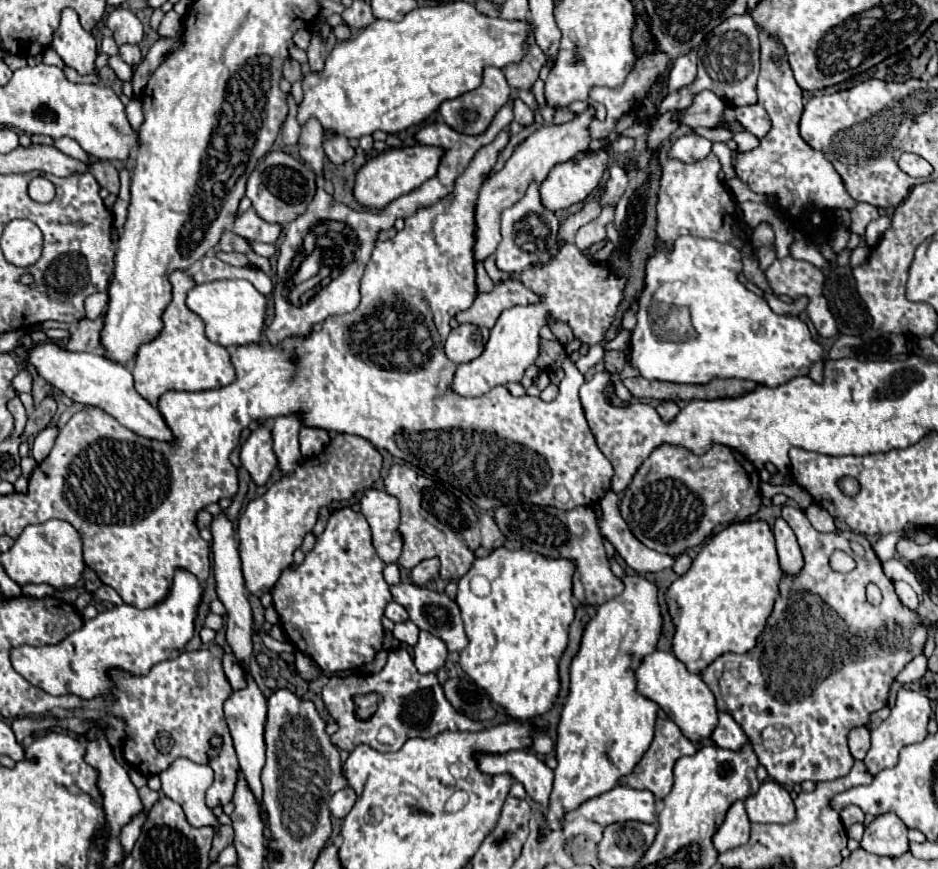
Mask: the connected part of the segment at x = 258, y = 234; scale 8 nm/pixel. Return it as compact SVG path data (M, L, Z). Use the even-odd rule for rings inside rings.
M247 209L245 213L237 215L235 223L233 223L233 233L237 233L239 237L245 237L249 241L261 241L261 243L275 243L279 233L281 233L281 225L277 223L267 223L263 221L255 209Z

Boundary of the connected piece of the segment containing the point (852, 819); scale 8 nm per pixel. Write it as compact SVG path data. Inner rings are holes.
M847 805L845 809L841 809L839 815L841 815L841 821L845 827L851 827L853 823L863 823L863 819L865 819L863 809L857 805Z

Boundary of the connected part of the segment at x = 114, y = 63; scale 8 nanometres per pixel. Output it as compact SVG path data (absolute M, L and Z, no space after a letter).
M119 55L109 57L109 67L117 73L117 77L119 77L123 83L133 79L133 67L131 67L131 65L127 65Z

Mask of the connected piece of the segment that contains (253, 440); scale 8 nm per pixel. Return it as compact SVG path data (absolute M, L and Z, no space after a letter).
M259 425L245 445L241 447L241 463L251 473L251 479L257 485L265 485L271 471L277 467L277 455L273 451L273 439L271 439L271 427Z

